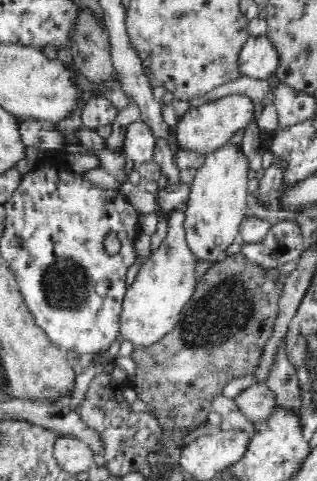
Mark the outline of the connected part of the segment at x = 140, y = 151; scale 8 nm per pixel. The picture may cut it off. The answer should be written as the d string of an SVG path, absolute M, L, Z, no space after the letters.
M139 119L129 125L127 130L123 144L124 156L137 162L138 165L153 162L158 139L147 124Z

